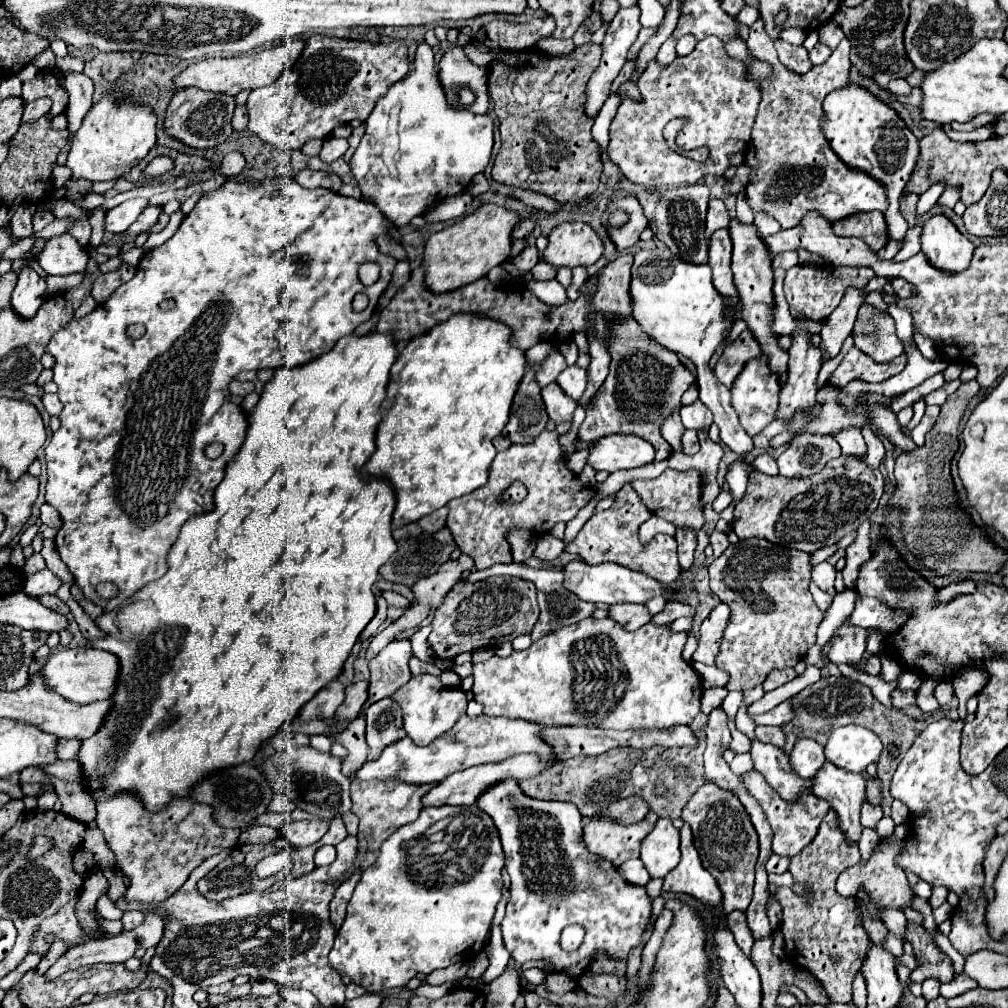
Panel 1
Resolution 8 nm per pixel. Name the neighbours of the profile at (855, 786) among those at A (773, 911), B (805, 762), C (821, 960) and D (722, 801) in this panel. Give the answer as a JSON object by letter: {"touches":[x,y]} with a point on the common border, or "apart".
{"A":"apart","B":{"touches":[818,769]},"C":{"touches":[842,828]},"D":"apart"}

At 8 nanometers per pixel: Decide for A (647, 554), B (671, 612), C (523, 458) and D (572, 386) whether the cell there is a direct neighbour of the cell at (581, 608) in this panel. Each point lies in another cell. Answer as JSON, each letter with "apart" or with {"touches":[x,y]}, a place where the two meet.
{"A":"apart","B":"apart","C":{"touches":[492,565]},"D":"apart"}

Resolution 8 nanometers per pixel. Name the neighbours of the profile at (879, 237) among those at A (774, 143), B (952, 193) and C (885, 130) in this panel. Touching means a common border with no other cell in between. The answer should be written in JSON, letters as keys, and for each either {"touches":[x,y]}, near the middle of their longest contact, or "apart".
{"A":{"touches":[857,213]},"B":"apart","C":{"touches":[887,225]}}

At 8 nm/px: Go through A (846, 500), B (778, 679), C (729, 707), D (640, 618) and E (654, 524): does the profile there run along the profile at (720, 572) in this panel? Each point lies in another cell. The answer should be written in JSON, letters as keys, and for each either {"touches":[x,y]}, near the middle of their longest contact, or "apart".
{"A":{"touches":[786,547]},"B":{"touches":[775,669]},"C":{"touches":[735,690]},"D":"apart","E":"apart"}

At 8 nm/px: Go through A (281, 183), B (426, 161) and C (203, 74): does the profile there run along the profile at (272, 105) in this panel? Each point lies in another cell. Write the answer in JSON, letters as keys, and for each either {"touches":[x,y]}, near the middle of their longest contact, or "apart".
{"A":"apart","B":{"touches":[386,93]},"C":{"touches":[284,70]}}

